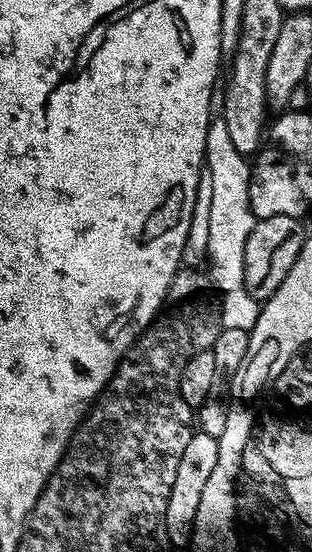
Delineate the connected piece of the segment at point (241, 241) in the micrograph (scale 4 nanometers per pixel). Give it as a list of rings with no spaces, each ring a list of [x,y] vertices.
[[[223,117],[212,118],[209,122],[207,141],[205,142],[205,164],[207,191],[209,187],[209,205],[205,209],[205,216],[209,219],[207,267],[211,272],[212,286],[219,292],[221,325],[227,329],[243,329],[244,331],[252,332],[254,325],[257,323],[259,303],[258,300],[251,297],[251,293],[247,293],[245,282],[243,281],[243,249],[247,249],[247,237],[251,237],[251,229],[256,223],[253,210],[250,207],[252,166],[248,158],[235,148],[231,133]]]

